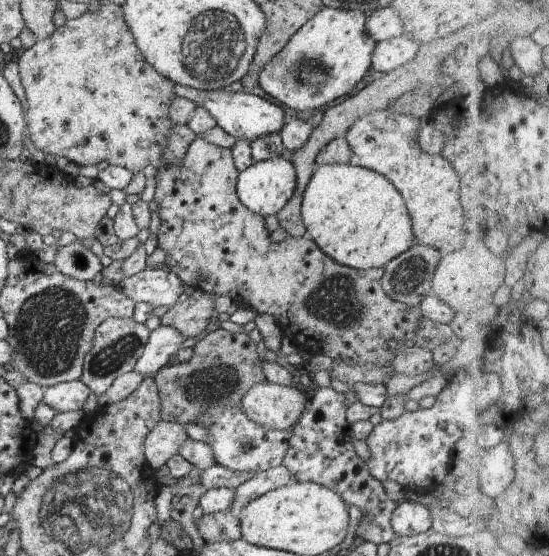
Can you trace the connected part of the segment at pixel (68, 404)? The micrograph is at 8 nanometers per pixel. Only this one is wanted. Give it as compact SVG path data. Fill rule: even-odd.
M81 379L61 382L46 388L42 401L47 403L57 414L66 411L78 411L83 409L90 392L89 387Z

